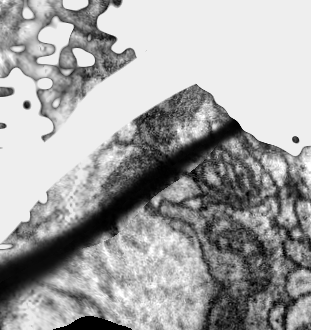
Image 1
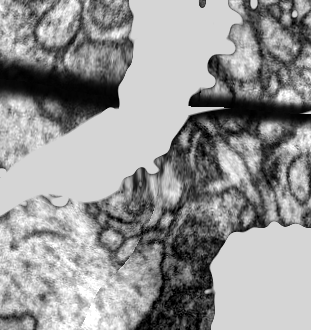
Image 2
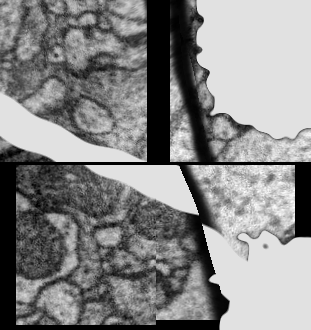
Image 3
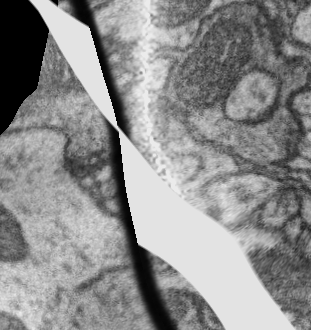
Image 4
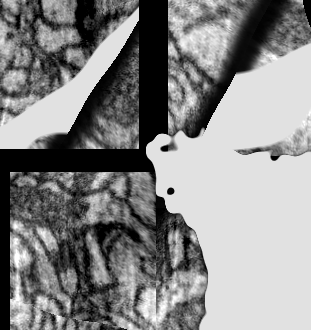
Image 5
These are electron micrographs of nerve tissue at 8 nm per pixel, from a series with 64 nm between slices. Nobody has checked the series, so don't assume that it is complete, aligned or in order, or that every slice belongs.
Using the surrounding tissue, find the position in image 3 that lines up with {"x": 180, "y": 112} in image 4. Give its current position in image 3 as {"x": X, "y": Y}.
{"x": 133, "y": 198}

